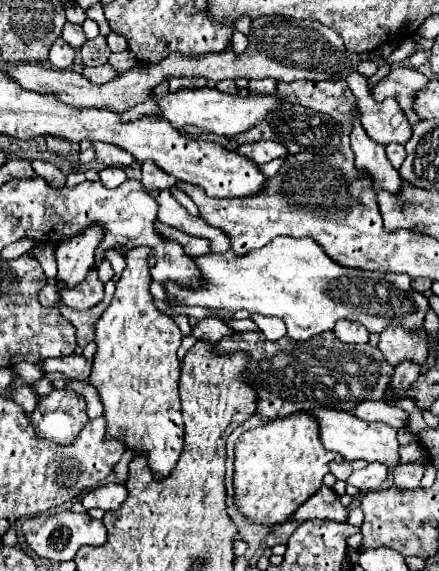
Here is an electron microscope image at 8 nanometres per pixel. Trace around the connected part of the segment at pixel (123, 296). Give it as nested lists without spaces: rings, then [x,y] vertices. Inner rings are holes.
[[[136,246],[126,252],[126,268],[116,282],[112,304],[96,324],[96,356],[90,382],[98,388],[108,422],[108,436],[122,440],[134,452],[148,454],[156,478],[168,476],[184,448],[184,418],[178,396],[180,360],[176,356],[182,332],[174,320],[154,306],[150,294],[148,258],[152,248]]]

